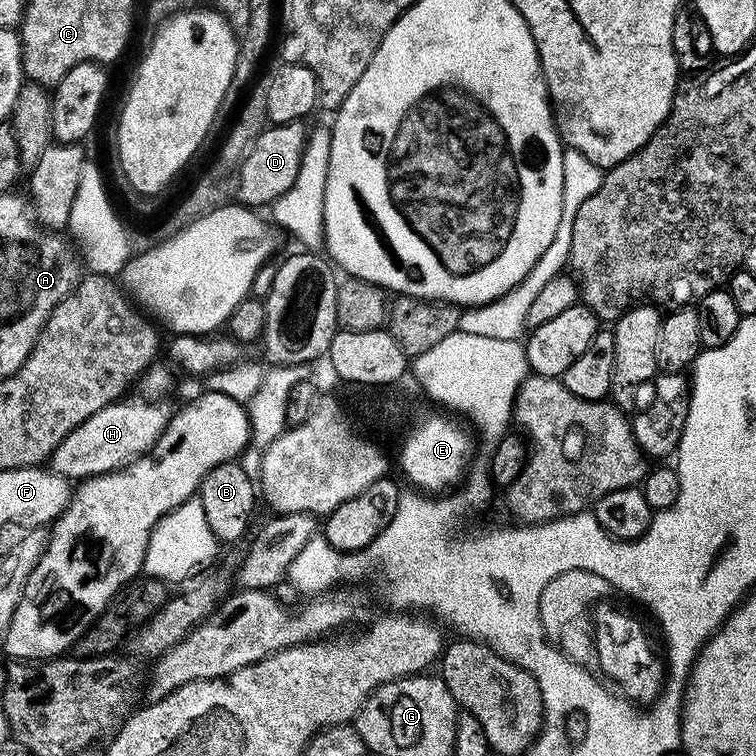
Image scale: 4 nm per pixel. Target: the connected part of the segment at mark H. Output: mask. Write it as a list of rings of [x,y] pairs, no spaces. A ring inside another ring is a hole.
[[[121,398],[107,404],[98,414],[90,414],[86,422],[79,424],[54,450],[50,461],[51,471],[69,482],[79,482],[89,476],[101,476],[114,472],[152,451],[158,438],[166,430],[174,408],[160,398]]]

